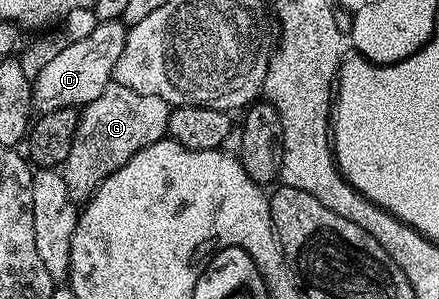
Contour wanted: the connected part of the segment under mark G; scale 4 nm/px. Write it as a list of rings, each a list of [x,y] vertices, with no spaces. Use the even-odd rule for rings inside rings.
[[[110,83],[99,99],[84,106],[77,118],[71,151],[60,170],[73,202],[88,201],[103,179],[119,171],[119,167],[123,167],[131,155],[162,140],[169,132],[170,108],[163,99],[159,99],[159,95],[139,95],[139,91],[131,91],[131,87],[116,83]]]

